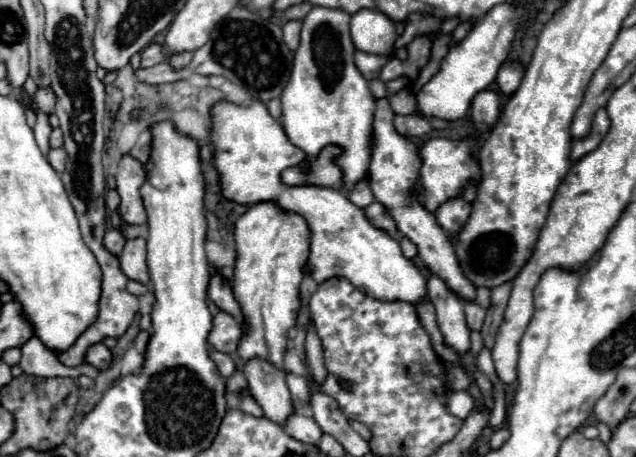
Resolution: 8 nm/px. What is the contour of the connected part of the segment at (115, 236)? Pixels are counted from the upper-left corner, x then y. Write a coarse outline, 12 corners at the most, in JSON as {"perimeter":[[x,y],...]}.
{"perimeter":[[116,229],[106,231],[104,247],[112,255],[122,251],[124,237]]}

